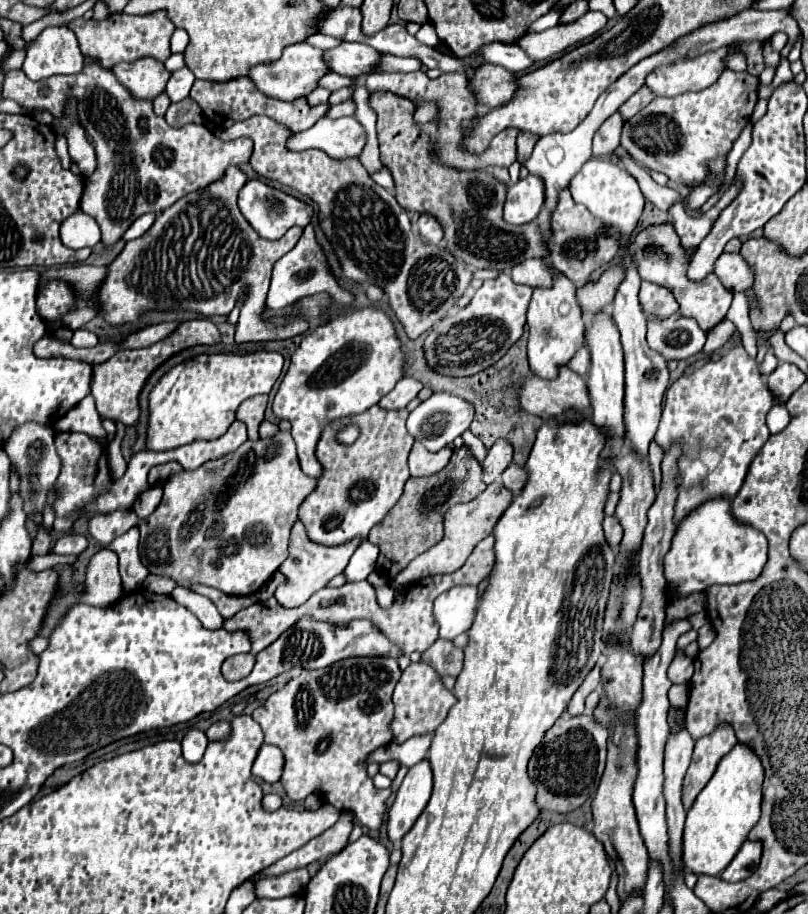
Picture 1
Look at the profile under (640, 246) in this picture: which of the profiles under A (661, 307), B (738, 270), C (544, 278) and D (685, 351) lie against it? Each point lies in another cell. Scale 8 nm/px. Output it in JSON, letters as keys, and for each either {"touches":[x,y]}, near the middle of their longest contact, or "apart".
{"A":{"touches":[668,289]},"B":{"touches":[722,283]},"C":"apart","D":{"touches":[694,319]}}

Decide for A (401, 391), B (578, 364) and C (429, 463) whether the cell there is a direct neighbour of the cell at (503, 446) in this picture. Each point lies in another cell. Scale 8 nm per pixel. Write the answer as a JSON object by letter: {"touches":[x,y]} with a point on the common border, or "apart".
{"A":"apart","B":"apart","C":"apart"}

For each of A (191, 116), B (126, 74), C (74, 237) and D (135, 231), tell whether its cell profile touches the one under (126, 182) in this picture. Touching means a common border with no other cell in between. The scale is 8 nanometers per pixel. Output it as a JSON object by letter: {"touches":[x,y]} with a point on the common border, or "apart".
{"A":{"touches":[183,125]},"B":{"touches":[127,89]},"C":{"touches":[95,220]},"D":{"touches":[138,218]}}

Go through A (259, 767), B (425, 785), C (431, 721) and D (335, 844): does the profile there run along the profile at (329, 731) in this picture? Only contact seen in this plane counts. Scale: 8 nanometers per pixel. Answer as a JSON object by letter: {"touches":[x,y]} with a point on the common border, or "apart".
{"A":{"touches":[282,755]},"B":{"touches":[387,811]},"C":{"touches":[393,707]},"D":{"touches":[351,812]}}

